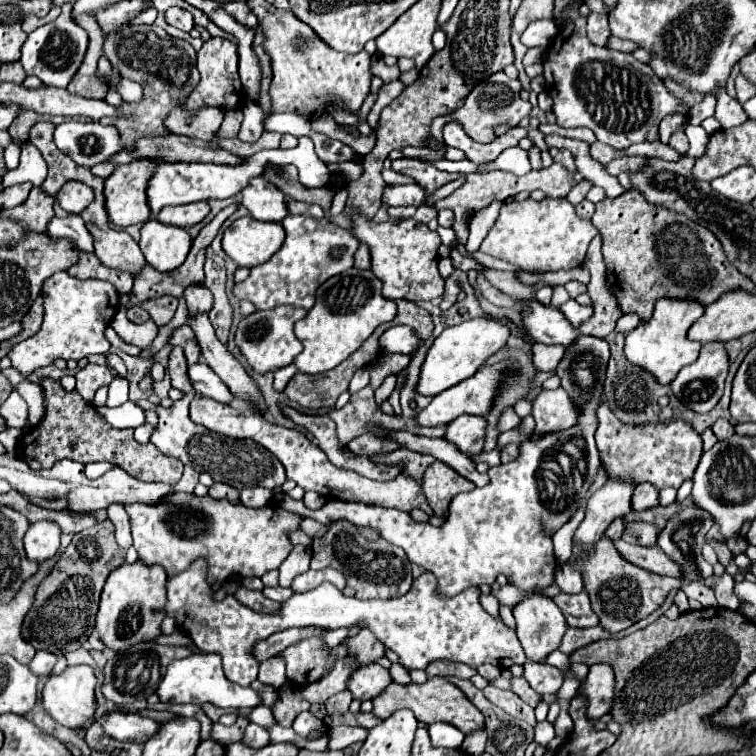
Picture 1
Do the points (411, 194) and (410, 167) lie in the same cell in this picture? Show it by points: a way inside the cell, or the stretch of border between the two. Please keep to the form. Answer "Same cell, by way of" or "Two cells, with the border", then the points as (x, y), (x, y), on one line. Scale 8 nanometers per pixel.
Two cells, with the border (413, 182), (415, 182), (415, 184), (418, 184), (424, 190), (425, 197), (423, 198), (423, 205)

